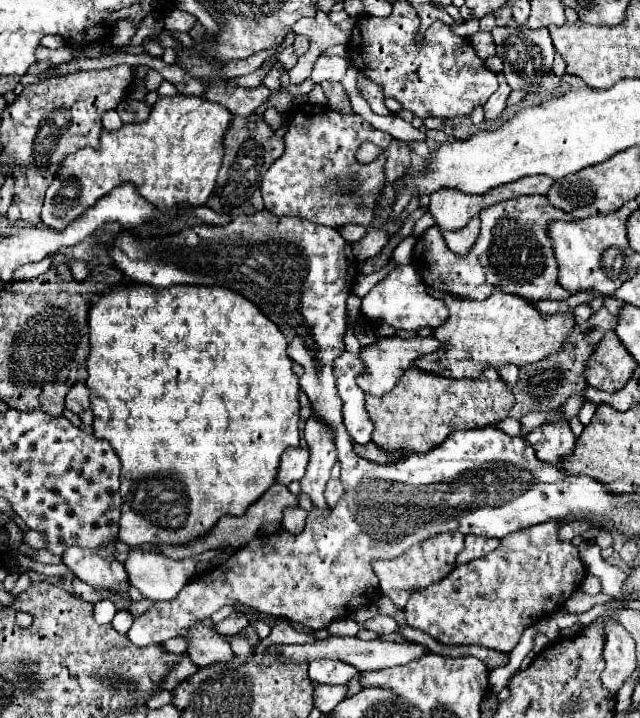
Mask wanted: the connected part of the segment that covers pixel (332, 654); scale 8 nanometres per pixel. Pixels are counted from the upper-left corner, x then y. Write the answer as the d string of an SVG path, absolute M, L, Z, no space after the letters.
M330 637L326 641L316 641L314 645L282 645L282 657L290 661L314 661L320 657L330 657L330 659L340 659L350 665L354 665L358 671L378 671L386 667L398 667L406 665L410 661L416 661L418 657L424 657L428 651L426 645L418 643L396 643L396 641L384 641L384 639L374 639L374 641L362 641L358 637Z

